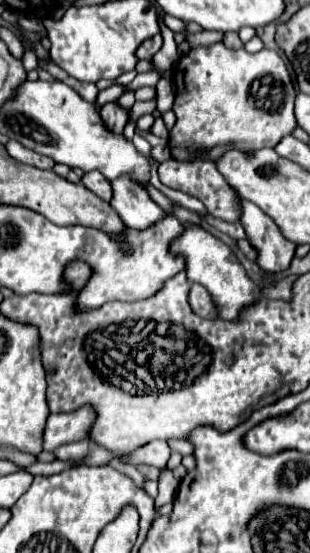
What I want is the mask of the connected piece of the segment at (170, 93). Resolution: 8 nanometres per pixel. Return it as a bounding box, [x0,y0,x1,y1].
[156,78,176,112]

